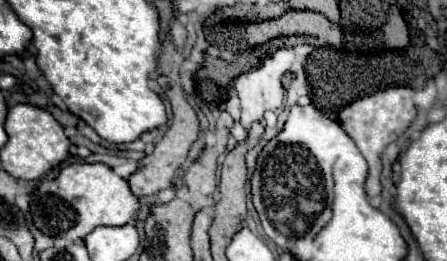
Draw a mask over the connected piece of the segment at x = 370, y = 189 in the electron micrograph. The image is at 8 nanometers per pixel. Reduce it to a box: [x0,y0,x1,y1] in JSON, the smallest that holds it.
[339,88,415,196]

